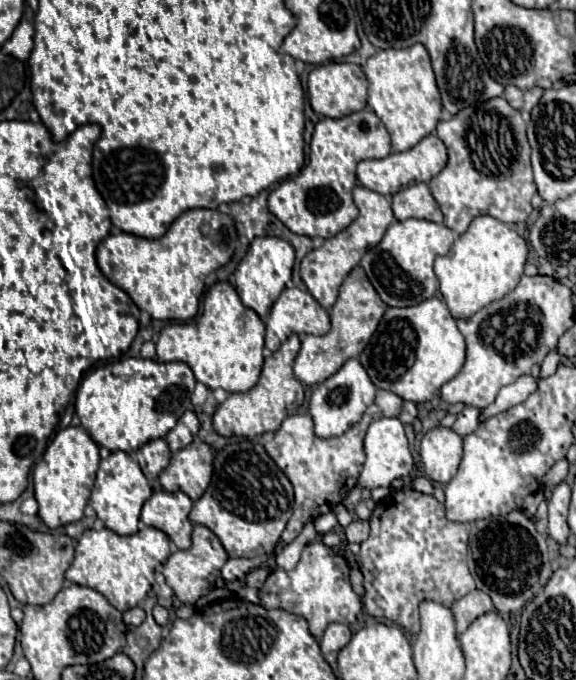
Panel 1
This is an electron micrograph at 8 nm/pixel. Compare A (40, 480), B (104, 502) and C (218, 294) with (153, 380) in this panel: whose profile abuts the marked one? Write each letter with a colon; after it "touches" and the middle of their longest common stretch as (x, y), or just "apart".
A: touches (89, 435)
B: touches (121, 451)
C: touches (183, 363)

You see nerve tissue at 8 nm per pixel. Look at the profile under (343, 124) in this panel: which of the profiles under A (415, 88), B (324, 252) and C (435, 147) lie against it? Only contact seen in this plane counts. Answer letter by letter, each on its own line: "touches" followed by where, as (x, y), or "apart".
A: touches (383, 125)
B: touches (352, 221)
C: touches (366, 159)

